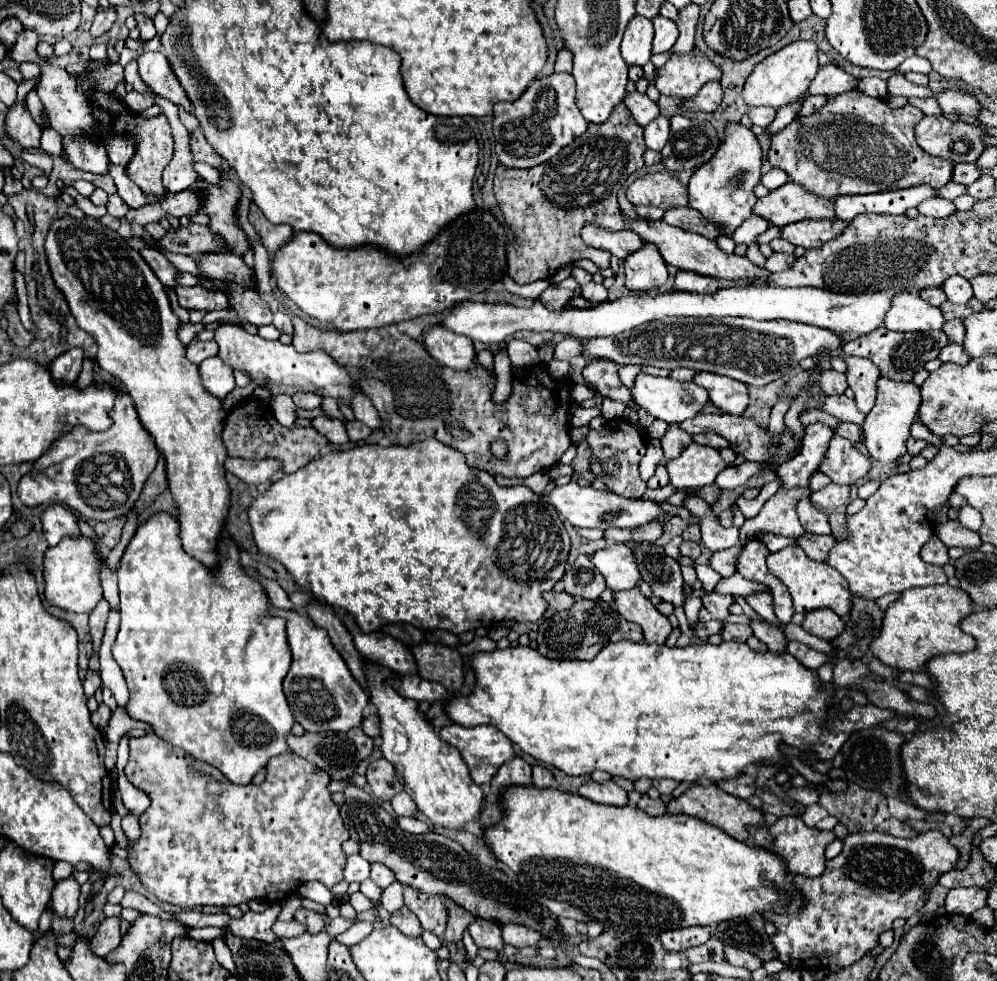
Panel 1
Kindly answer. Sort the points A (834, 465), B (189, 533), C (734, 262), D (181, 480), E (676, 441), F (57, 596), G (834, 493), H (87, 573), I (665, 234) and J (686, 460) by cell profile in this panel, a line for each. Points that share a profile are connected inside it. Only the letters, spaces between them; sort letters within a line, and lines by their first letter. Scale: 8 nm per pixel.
A
B D
C I
E
F H
G
J

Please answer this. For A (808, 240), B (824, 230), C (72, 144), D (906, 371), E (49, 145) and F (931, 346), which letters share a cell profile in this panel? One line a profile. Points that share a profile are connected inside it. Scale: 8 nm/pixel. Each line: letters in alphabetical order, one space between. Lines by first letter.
A B
C
D F
E

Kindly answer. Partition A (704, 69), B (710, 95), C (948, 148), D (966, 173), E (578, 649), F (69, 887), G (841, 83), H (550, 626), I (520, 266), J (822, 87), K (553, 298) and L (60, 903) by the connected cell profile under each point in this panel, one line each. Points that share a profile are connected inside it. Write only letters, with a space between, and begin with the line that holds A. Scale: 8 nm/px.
A
B
C
D
E H
F L
G J
I
K

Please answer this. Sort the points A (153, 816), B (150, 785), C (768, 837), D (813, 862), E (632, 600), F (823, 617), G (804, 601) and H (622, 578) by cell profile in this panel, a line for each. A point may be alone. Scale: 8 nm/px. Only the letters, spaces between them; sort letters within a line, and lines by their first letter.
A B
C D
E
F
G
H

